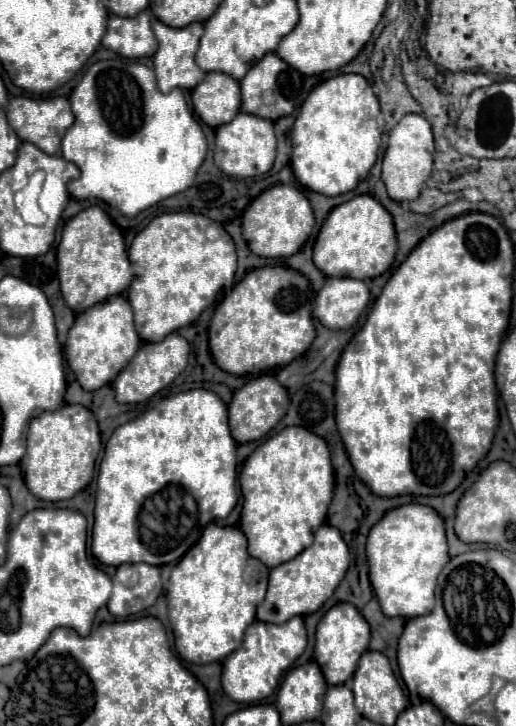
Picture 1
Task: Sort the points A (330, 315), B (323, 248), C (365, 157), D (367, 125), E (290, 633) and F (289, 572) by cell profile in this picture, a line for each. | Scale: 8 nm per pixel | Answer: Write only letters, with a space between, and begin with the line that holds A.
A
B
C D
E
F

